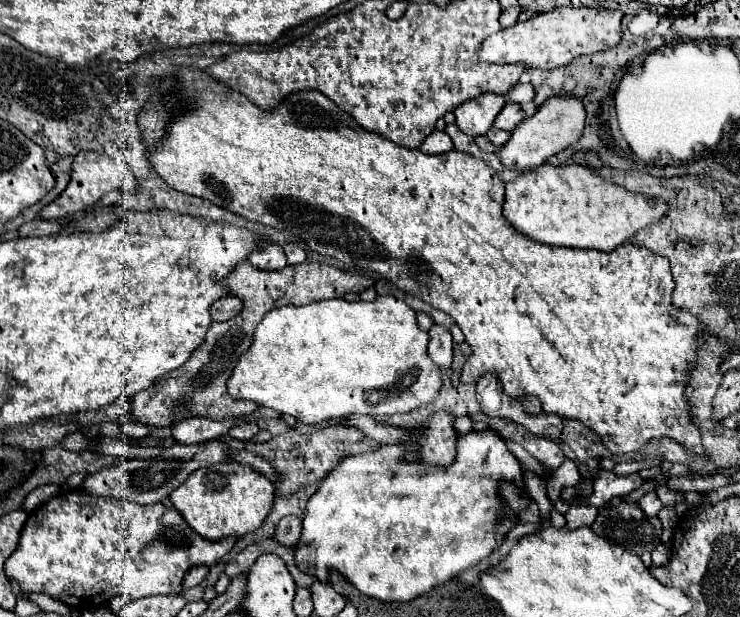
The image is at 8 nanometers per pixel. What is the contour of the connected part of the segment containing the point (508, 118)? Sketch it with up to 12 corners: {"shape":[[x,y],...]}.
{"shape":[[506,102],[494,128],[510,132],[524,120],[522,108]]}

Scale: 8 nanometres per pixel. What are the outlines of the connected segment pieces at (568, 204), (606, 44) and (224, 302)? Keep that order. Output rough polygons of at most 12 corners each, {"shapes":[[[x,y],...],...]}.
{"shapes":[[[542,164],[506,184],[506,222],[534,242],[612,252],[662,200],[590,168]],[[560,6],[488,36],[490,64],[552,70],[616,46],[620,10]],[[222,296],[210,308],[214,322],[224,322],[242,310],[234,296]]]}

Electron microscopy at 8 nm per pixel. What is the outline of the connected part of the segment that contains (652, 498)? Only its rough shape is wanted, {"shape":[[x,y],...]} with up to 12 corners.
{"shape":[[656,492],[644,494],[638,500],[648,516],[656,516],[662,508]]}

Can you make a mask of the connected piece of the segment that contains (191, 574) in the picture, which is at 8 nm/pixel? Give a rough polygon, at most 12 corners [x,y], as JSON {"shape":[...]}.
{"shape":[[208,566],[190,568],[182,590],[198,586],[208,574]]}

